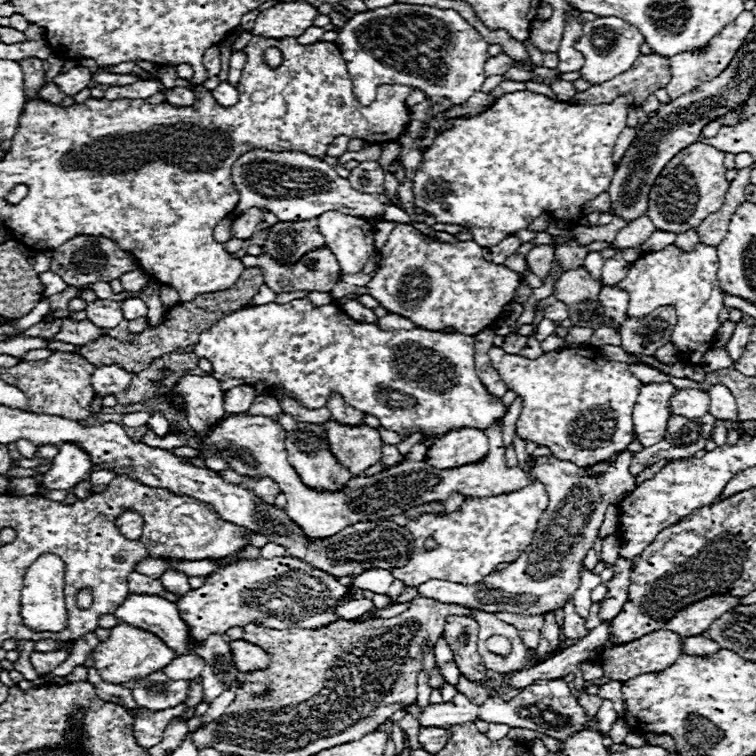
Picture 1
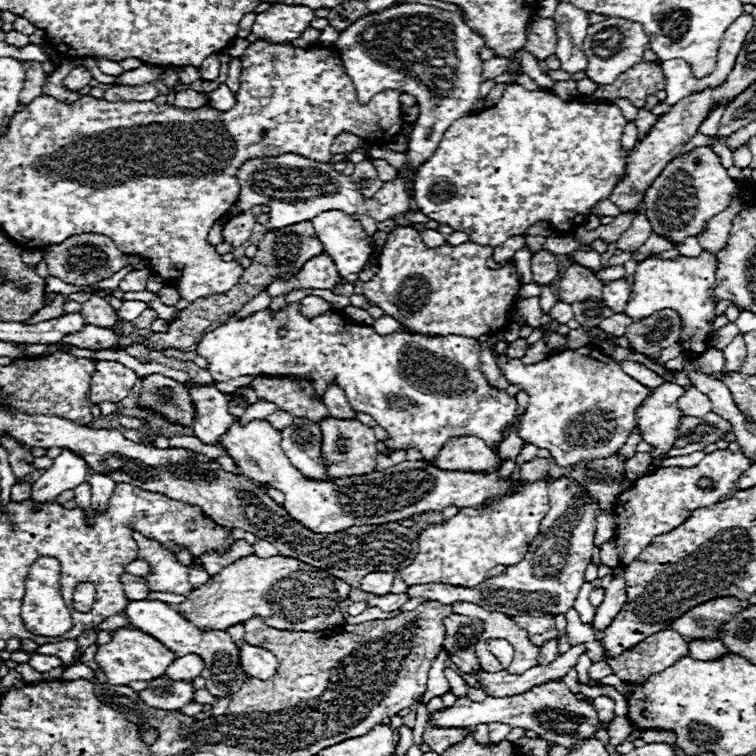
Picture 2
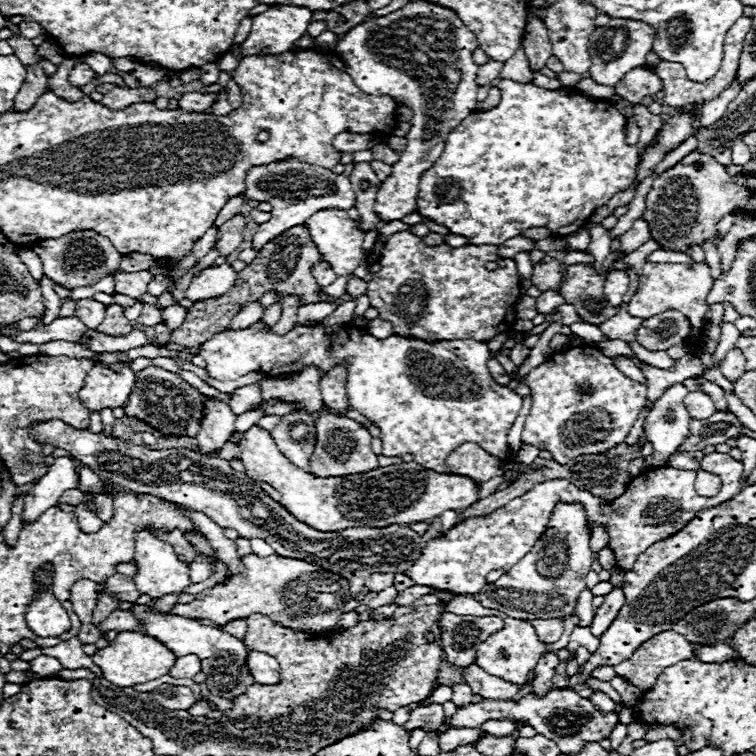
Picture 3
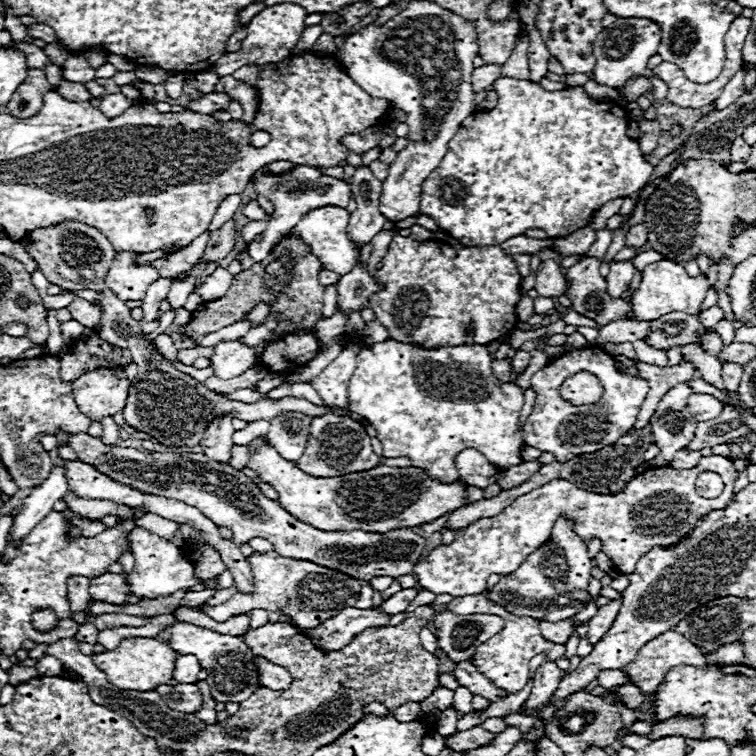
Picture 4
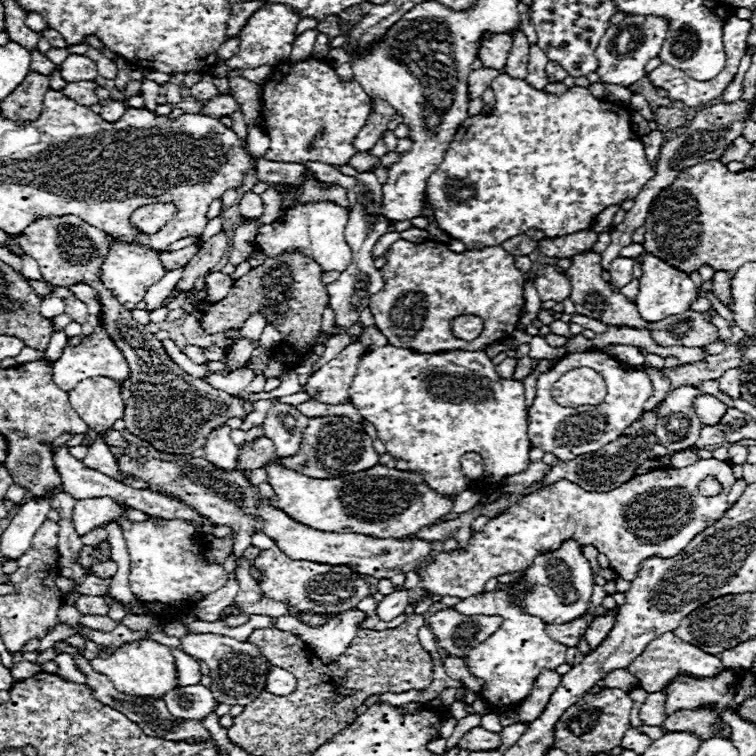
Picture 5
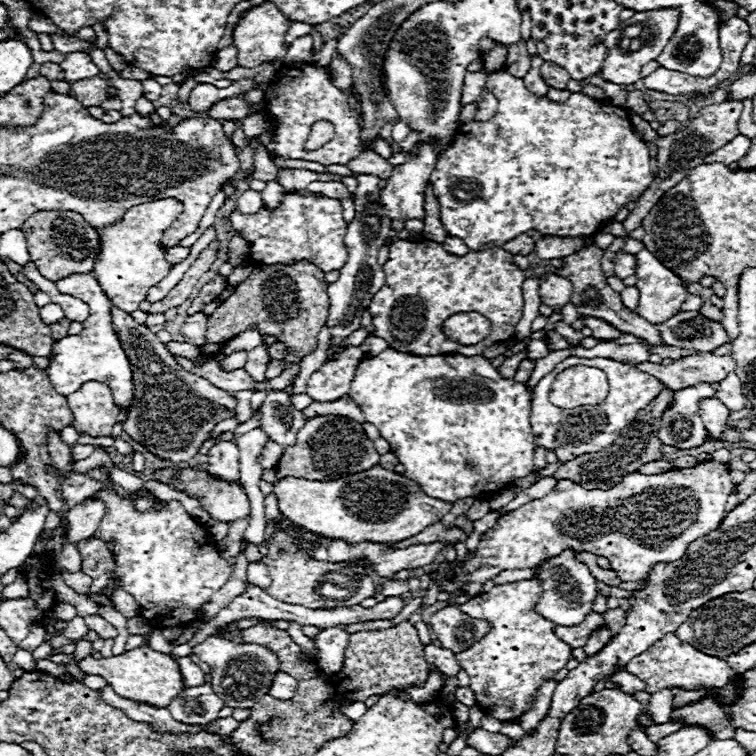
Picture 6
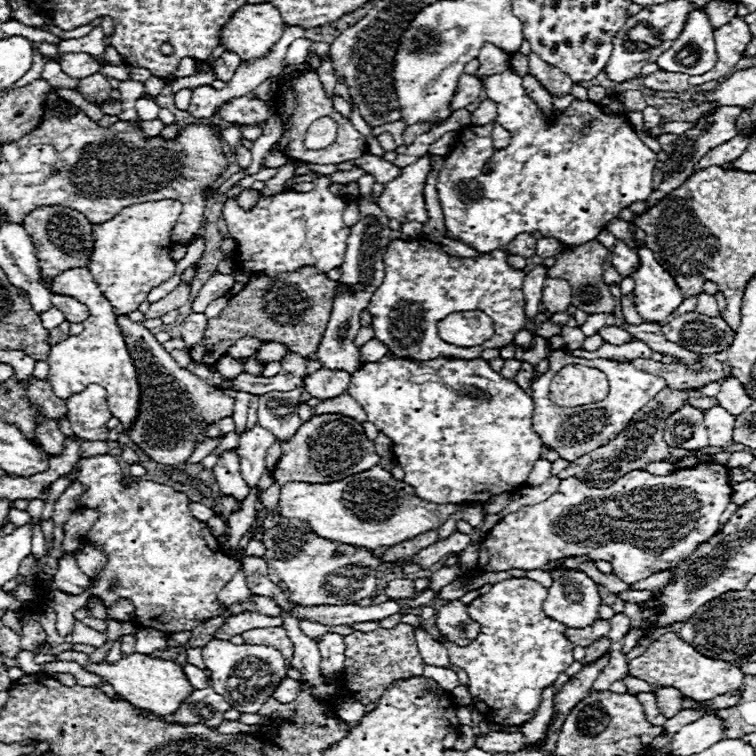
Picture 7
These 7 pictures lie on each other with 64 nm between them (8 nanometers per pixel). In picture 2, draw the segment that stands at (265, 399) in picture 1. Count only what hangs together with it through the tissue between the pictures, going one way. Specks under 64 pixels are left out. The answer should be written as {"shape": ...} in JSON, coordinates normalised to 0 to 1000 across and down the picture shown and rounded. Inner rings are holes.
{"shape":[[[341,529],[333,537],[328,537],[323,542],[323,548],[317,550],[317,558],[331,558],[333,553],[354,553],[357,548],[362,548],[368,542],[368,537],[362,532],[352,532],[352,529]]]}

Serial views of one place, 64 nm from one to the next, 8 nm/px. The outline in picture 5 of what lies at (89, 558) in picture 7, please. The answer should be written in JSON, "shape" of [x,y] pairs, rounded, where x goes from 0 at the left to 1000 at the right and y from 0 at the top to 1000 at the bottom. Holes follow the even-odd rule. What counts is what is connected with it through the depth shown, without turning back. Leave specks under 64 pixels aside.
{"shape":[[[130,696],[130,698],[119,701],[116,706],[111,706],[111,709],[108,709],[108,717],[111,717],[111,720],[119,720],[119,722],[124,722],[124,720],[135,718],[140,710],[140,698],[138,698],[138,696]],[[135,743],[135,746],[127,746],[122,749],[122,757],[124,762],[132,762],[132,765],[140,765],[140,762],[151,762],[153,759],[153,743]]]}

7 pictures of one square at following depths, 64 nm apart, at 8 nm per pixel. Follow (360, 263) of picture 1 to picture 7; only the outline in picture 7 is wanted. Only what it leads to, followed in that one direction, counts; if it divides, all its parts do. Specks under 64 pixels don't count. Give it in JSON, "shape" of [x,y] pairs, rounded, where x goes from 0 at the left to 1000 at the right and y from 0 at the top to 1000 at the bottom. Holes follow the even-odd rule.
{"shape":[[[434,233],[418,235],[415,243],[418,249],[413,254],[376,251],[357,265],[344,259],[339,275],[331,280],[323,280],[310,262],[296,270],[294,286],[302,296],[304,312],[317,323],[317,333],[310,341],[312,357],[365,365],[399,352],[418,352],[426,360],[452,352],[458,315],[463,310],[463,302],[452,294],[458,265],[434,251]]]}

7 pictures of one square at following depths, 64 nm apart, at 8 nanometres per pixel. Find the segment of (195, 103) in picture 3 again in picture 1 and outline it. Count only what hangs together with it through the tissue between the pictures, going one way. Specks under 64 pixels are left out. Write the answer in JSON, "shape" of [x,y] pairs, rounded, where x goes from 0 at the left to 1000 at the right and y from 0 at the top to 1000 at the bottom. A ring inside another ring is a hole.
{"shape":[[[217,116],[217,130],[228,140],[254,140],[257,122],[251,116]]]}

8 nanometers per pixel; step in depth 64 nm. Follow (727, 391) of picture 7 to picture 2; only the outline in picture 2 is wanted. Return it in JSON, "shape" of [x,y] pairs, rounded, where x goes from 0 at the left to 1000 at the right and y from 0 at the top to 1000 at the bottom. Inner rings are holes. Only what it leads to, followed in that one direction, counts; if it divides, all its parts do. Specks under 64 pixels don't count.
{"shape":[[[976,442],[960,460],[958,460],[958,492],[974,492],[987,474],[987,455],[984,455],[984,442]]]}

